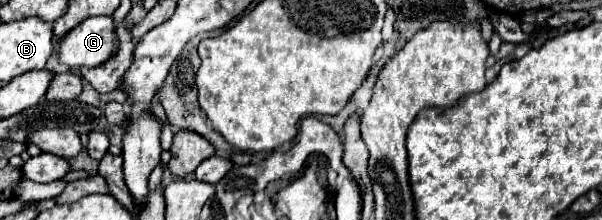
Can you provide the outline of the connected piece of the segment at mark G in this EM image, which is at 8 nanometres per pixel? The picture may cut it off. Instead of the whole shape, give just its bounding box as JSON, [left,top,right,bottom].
[54,16,118,70]

